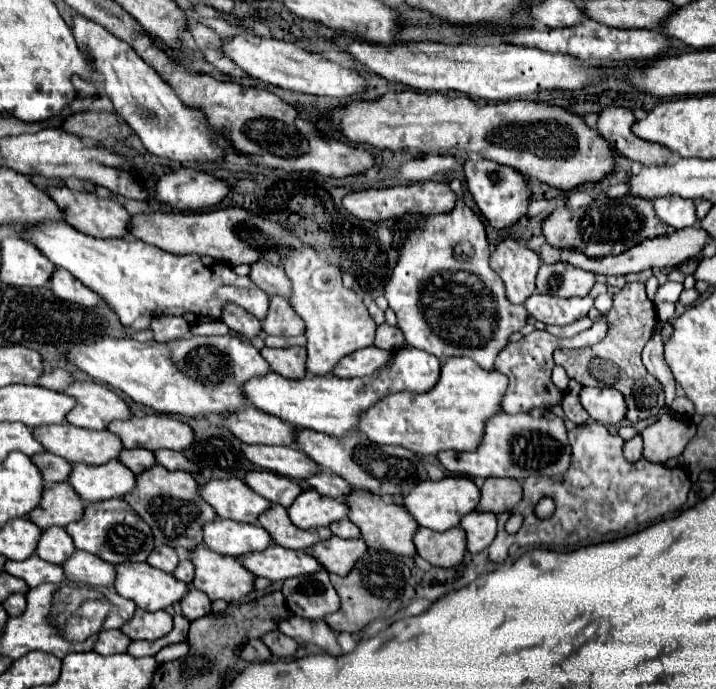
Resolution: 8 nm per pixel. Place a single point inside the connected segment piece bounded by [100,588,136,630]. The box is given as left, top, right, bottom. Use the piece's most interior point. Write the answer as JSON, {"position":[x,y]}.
{"position":[122,610]}

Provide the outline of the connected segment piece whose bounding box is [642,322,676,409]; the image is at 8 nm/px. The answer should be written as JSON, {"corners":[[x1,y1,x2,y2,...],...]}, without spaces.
{"corners":[[658,322,652,340,646,344,646,348,642,352,642,362,654,378,660,378,660,384,664,386,664,392,666,392,666,406,670,409,672,400,676,396,676,382,664,360,664,346,660,340,660,330,662,330,662,322]]}

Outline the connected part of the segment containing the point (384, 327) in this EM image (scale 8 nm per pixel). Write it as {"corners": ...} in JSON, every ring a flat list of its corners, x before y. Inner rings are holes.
{"corners":[[380,324,378,332,376,332,376,342,374,346,390,350,390,352,398,352,404,346,404,336,400,332,400,328,390,326,390,324]]}

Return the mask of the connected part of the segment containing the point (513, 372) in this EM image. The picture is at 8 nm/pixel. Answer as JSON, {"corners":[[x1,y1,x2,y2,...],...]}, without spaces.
{"corners":[[594,322,594,326,590,330,584,330,572,338,556,338,546,330,534,330,532,334,524,336,520,342,510,342,508,348,504,348,498,358,496,358,496,370,506,374,510,380,508,392,502,400,502,410,506,414,524,414,530,412,532,408,544,408,550,410,556,404,562,404,564,400,564,392,560,392,558,386,552,384,552,368,554,368,554,350,560,346,592,346,596,342,600,342,606,336,606,322]]}

